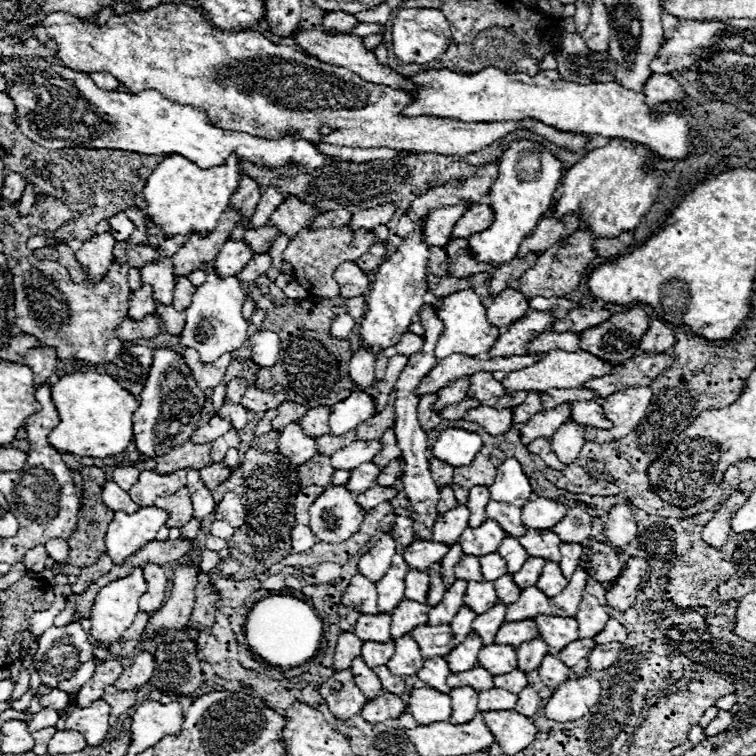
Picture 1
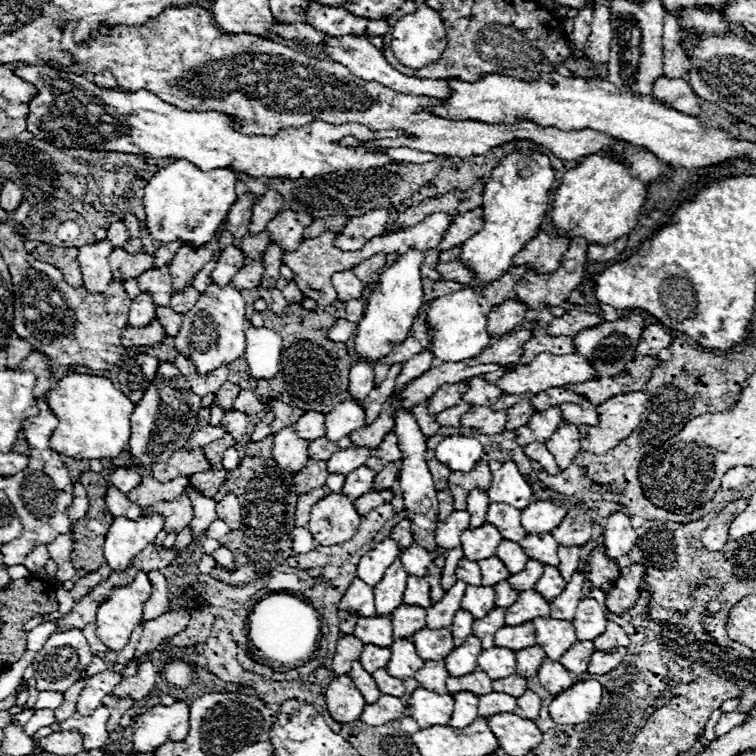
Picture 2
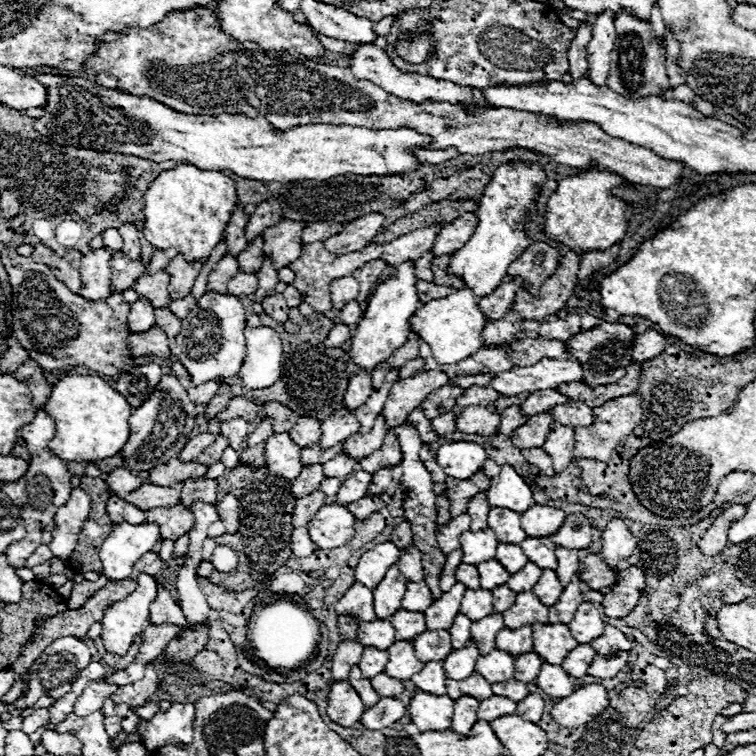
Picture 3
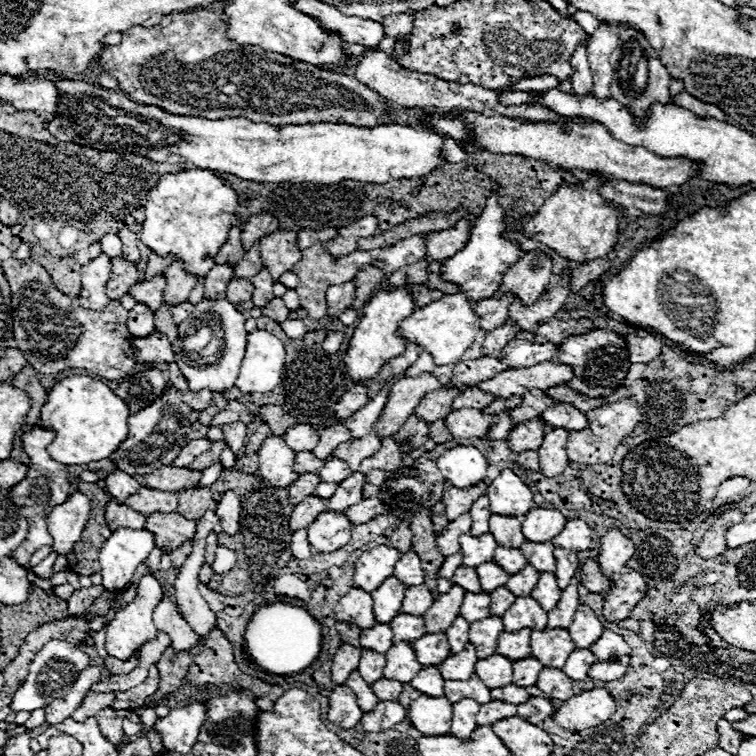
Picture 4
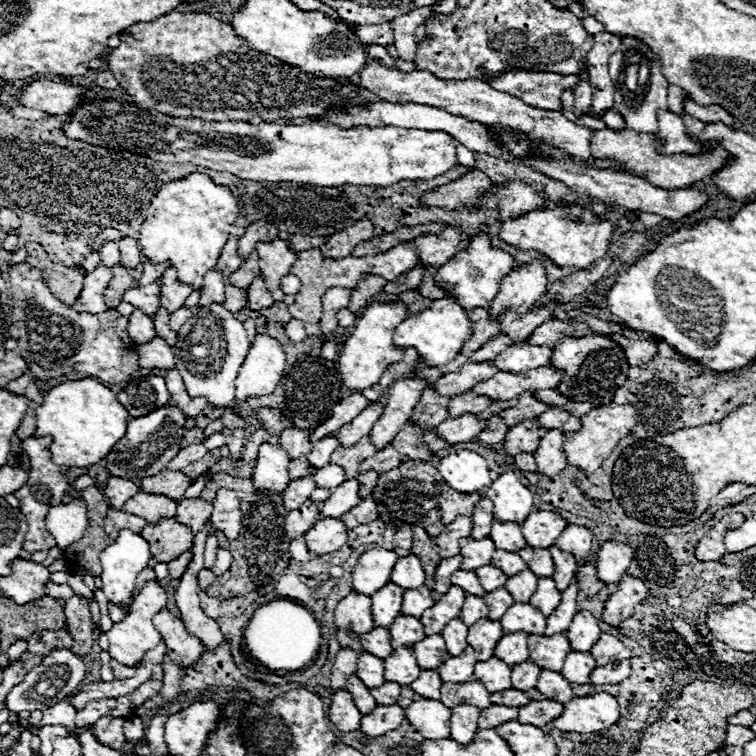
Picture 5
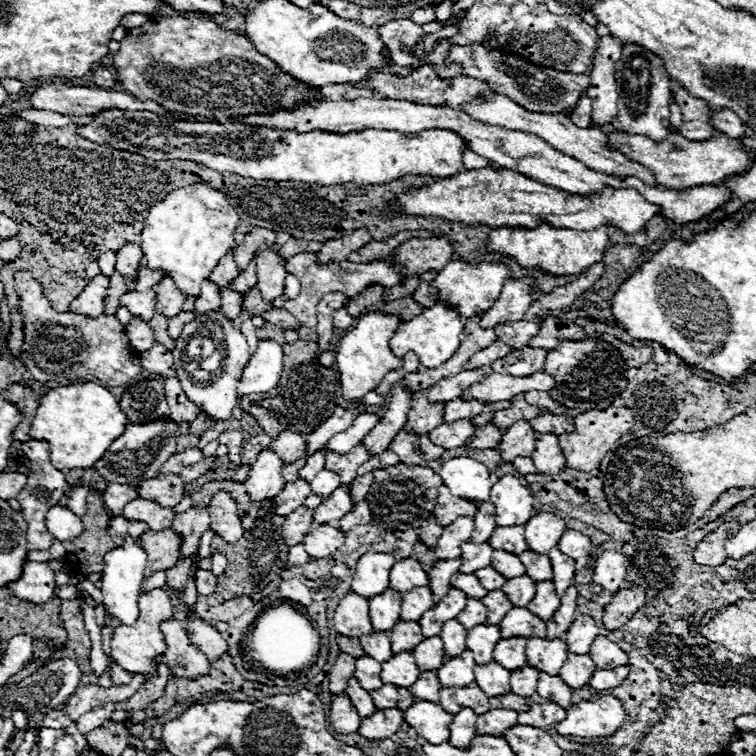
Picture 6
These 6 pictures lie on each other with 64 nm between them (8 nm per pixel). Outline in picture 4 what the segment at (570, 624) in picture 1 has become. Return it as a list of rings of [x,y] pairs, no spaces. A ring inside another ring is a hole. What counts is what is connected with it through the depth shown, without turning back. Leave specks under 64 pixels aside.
[[[564,628],[554,630],[532,630],[532,656],[540,660],[542,666],[562,668],[568,654],[576,648],[570,634]]]

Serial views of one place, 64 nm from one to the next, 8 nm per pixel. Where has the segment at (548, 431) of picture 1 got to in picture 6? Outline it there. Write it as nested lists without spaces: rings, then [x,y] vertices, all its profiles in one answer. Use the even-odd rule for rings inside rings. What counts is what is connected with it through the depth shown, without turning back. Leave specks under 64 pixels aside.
[[[518,420],[512,424],[498,444],[498,450],[506,462],[512,462],[516,456],[530,456],[536,448],[538,434],[532,430],[528,420]]]

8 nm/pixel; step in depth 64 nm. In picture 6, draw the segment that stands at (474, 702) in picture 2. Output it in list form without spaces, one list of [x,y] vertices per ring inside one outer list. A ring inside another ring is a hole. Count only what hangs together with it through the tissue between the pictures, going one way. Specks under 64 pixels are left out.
[[[462,708],[460,712],[456,712],[450,724],[450,744],[468,748],[476,736],[476,718],[478,714],[472,712],[472,708]]]

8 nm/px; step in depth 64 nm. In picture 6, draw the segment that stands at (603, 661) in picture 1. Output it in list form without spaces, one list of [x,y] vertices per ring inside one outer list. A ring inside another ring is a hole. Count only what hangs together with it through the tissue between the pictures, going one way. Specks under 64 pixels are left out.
[[[618,666],[614,670],[596,670],[592,674],[592,680],[588,682],[594,690],[606,690],[606,688],[616,688],[624,682],[628,676],[628,666]]]

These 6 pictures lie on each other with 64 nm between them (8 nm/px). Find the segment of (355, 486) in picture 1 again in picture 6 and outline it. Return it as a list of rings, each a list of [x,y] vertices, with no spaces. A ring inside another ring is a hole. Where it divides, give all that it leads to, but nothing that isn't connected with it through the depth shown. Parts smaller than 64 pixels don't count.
[[[342,484],[340,488],[336,488],[332,492],[332,496],[328,496],[318,508],[316,508],[316,516],[314,522],[316,524],[332,524],[338,522],[344,514],[348,514],[352,510],[354,502],[350,498],[350,486]]]

